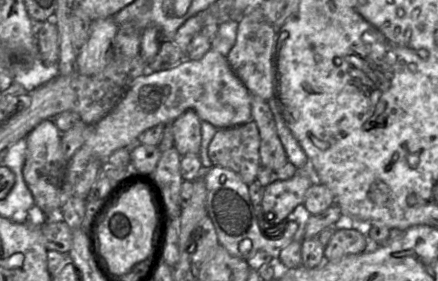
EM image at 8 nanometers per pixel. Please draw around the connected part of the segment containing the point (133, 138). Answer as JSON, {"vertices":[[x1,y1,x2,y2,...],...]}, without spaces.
{"vertices":[[210,49,200,60,184,58,169,70,147,71,130,86,116,107,94,126,89,126,82,147,66,167,63,185,63,205,74,196,75,185,93,160,108,160,117,149,131,147,146,130,159,124,172,124,188,110,193,110,201,121,217,127,230,128,252,120,252,94,229,65,226,57]]}

